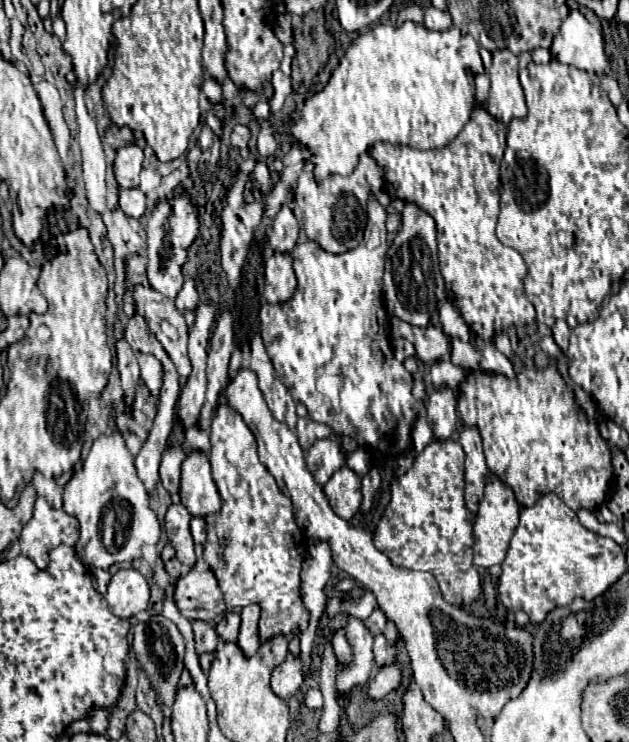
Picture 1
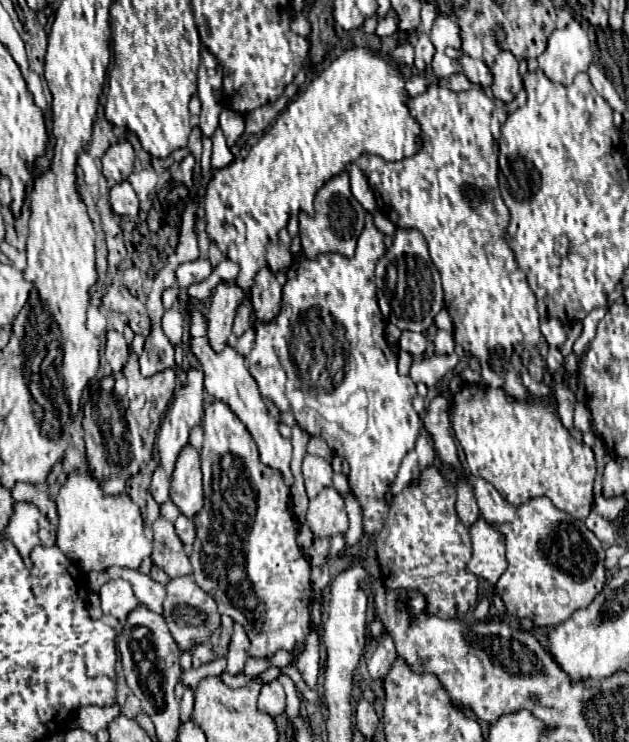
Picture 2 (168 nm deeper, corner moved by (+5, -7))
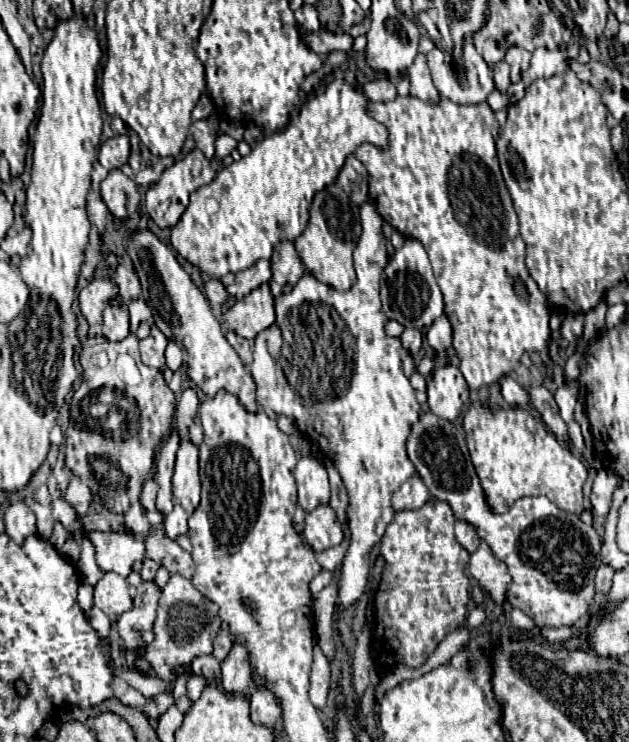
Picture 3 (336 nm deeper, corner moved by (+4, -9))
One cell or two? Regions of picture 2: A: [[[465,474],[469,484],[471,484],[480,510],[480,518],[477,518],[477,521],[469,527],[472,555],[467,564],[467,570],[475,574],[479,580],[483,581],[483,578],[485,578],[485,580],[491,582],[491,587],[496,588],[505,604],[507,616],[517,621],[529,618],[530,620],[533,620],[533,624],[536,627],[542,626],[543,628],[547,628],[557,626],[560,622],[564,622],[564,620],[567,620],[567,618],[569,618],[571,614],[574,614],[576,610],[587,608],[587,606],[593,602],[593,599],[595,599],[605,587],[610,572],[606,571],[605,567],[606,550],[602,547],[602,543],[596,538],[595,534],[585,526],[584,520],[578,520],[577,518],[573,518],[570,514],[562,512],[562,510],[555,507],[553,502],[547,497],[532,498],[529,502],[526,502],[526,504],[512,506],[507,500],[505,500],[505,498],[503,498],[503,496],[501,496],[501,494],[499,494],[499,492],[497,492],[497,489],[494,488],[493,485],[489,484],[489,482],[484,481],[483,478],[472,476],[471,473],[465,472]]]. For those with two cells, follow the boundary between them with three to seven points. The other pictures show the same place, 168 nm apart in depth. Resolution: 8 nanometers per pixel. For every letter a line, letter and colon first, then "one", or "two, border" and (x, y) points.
A: two, border (480, 517), (484, 517), (491, 523), (504, 538), (507, 564), (495, 582), (495, 586)

